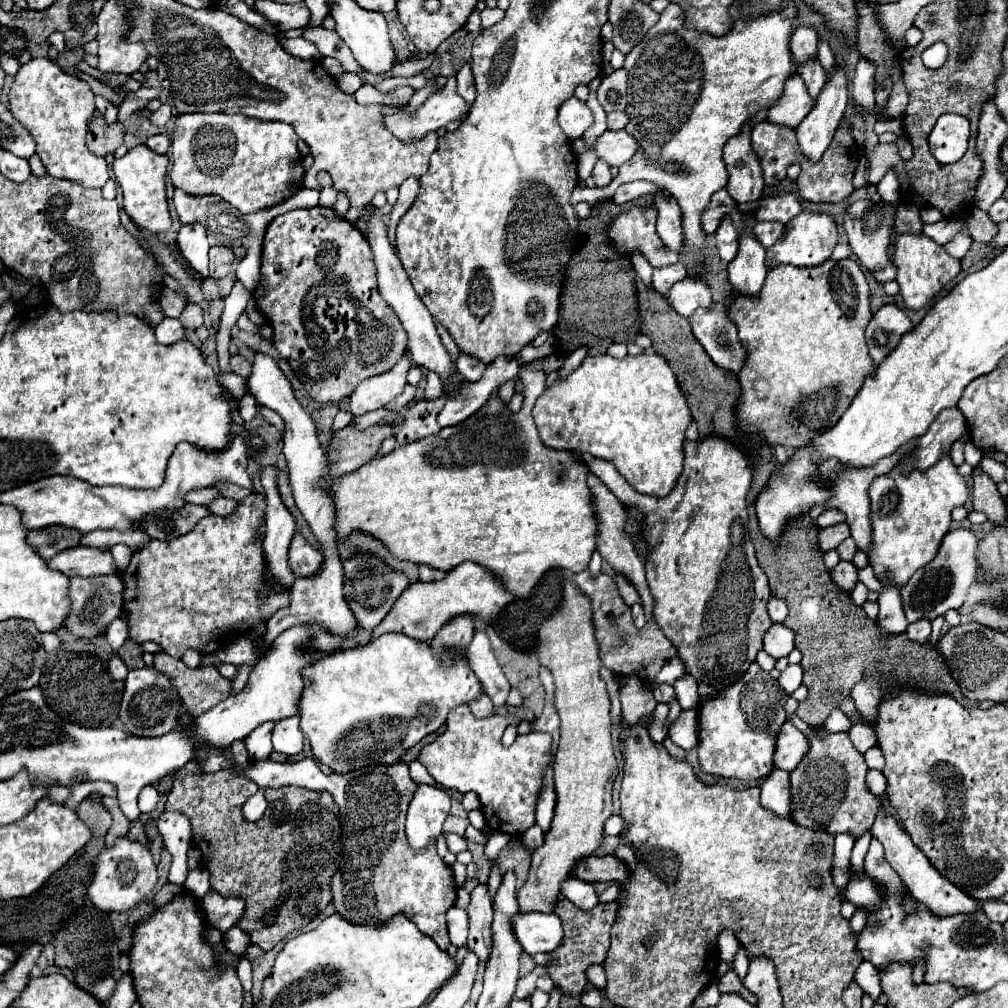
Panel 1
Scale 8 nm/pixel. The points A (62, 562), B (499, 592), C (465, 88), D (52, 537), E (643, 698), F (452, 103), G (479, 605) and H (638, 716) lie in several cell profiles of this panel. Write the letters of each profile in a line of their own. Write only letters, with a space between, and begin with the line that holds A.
A
B G
C
D
E H
F

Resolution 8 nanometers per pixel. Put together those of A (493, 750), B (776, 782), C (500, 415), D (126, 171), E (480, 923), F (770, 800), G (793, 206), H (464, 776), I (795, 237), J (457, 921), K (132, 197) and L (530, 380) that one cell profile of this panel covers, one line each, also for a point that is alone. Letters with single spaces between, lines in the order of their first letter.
A H
B F
C L
D K
E
G
I
J

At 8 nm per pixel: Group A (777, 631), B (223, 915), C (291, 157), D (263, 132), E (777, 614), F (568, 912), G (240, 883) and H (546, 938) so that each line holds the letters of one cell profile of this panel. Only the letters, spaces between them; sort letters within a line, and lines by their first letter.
A
B
C D
E
F
G
H

